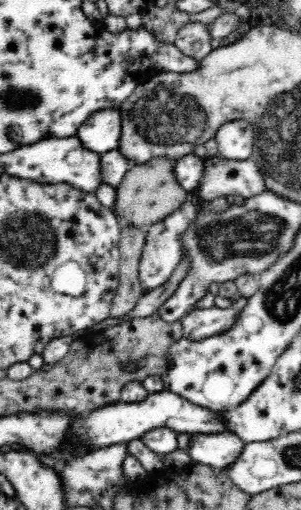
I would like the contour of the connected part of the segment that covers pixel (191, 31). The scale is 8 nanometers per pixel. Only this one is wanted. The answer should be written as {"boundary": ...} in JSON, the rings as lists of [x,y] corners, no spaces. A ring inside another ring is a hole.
{"boundary":[[[189,21],[179,29],[174,45],[185,53],[185,56],[193,56],[201,61],[213,50],[211,38],[208,24],[201,21]]]}

